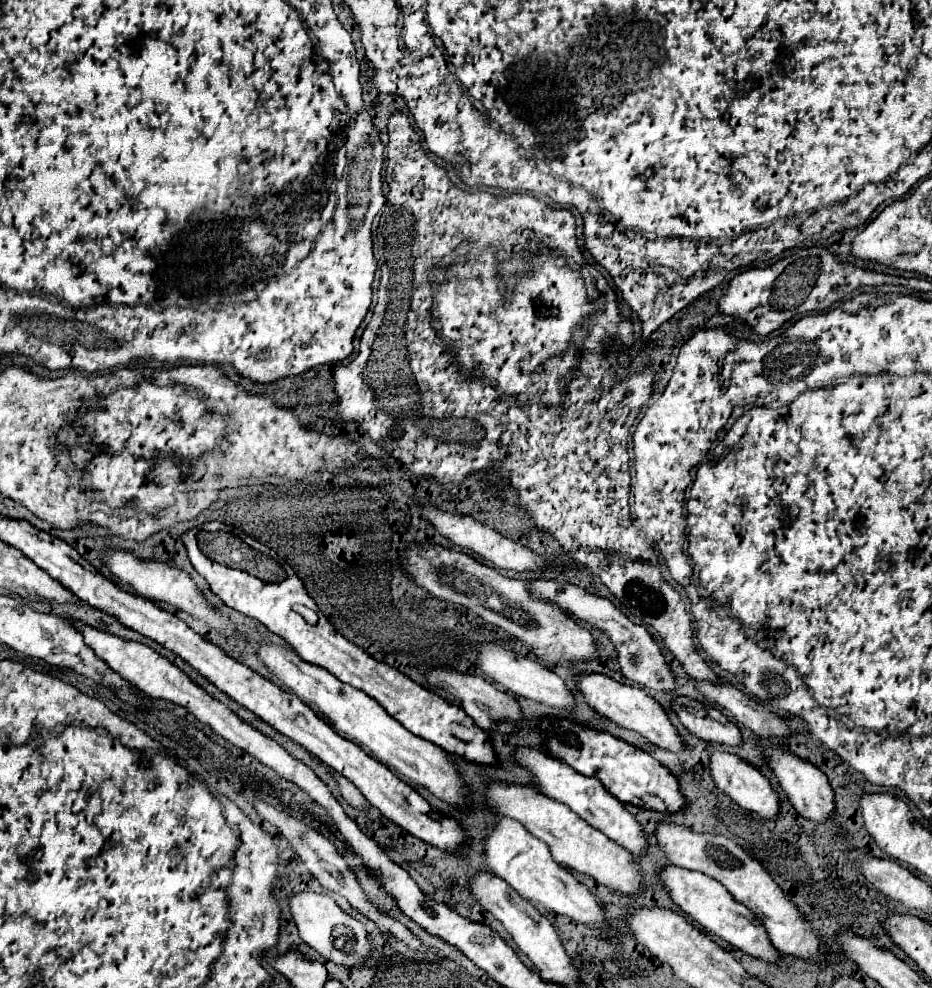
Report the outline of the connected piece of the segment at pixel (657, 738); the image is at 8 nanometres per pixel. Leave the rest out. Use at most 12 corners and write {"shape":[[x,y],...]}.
{"shape":[[578,674],[586,704],[660,748],[684,748],[652,696]]}

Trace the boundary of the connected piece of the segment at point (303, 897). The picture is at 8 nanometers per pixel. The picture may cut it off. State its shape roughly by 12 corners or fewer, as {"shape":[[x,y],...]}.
{"shape":[[296,894],[300,938],[322,958],[360,968],[372,958],[364,924],[330,896]]}

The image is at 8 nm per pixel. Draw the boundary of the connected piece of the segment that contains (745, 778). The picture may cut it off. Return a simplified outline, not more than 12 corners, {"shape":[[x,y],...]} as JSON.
{"shape":[[714,750],[710,776],[762,818],[780,802],[768,778],[742,758]]}

